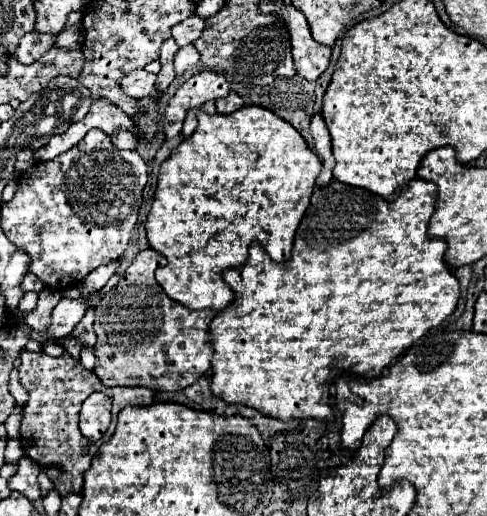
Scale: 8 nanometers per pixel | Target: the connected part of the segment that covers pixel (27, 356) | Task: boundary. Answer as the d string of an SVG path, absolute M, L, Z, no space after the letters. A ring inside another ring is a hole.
M22 349L22 351L20 351L20 359L22 359L22 363L20 363L20 367L18 367L18 373L20 373L20 381L22 381L22 385L24 385L24 387L26 387L26 389L28 389L28 393L30 393L30 399L28 399L28 403L26 403L26 405L24 405L24 419L22 419L22 427L20 427L20 443L22 443L22 449L24 449L24 453L26 453L26 455L28 455L28 457L30 457L30 459L34 459L34 461L36 461L36 463L38 463L38 465L44 465L44 467L50 467L50 465L56 465L56 467L60 467L60 469L62 469L62 475L60 475L60 479L56 479L56 481L54 481L54 485L56 485L56 491L58 491L58 493L60 493L60 495L66 495L66 491L80 491L80 489L82 489L82 475L84 475L84 471L86 471L86 469L88 469L88 467L90 467L90 461L92 461L92 457L94 457L94 453L96 453L96 451L98 451L98 447L100 447L100 445L102 445L102 443L104 443L104 441L106 441L106 439L108 439L108 437L110 437L110 435L112 435L112 429L114 429L114 423L116 423L116 415L118 415L118 413L120 413L120 411L122 411L122 409L124 409L124 407L126 407L126 405L150 405L150 403L152 403L152 401L154 401L154 393L152 393L152 391L150 391L150 389L148 389L148 387L106 387L106 385L102 385L102 381L100 381L100 379L98 379L98 377L96 377L96 375L94 375L94 373L90 373L90 371L80 371L80 373L78 373L78 369L82 369L82 365L80 365L80 363L76 363L76 361L74 361L74 359L72 359L72 357L70 357L70 355L64 355L64 357L62 357L62 359L56 359L56 357L50 357L50 355L46 355L46 357L42 357L42 353L32 353L32 351L26 351L26 349ZM92 391L102 391L102 393L106 393L106 395L110 395L110 397L112 397L112 401L114 401L114 405L112 405L112 425L110 425L110 429L108 429L108 431L106 431L106 435L104 435L104 437L106 437L106 439L104 439L104 437L102 437L102 439L100 439L100 441L90 441L90 439L86 439L86 437L84 437L84 435L82 435L82 433L79 429L80 409L82 407L83 402L87 399L88 395L90 395L90 393L92 393Z

